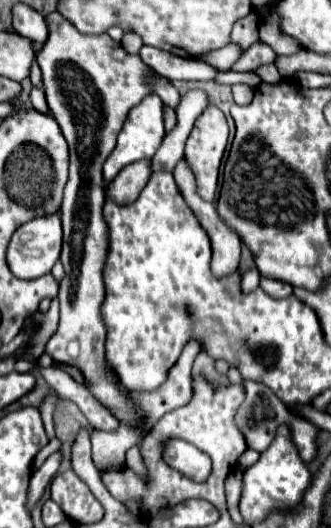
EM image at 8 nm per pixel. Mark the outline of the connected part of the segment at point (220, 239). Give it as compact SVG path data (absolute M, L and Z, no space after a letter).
M186 163L184 167L180 167L180 171L174 171L174 179L182 196L184 194L188 207L194 211L196 219L210 237L212 275L218 279L232 275L238 269L240 251L242 251L238 235L220 221L214 203L206 203L204 199L198 197L195 177L192 171L188 171Z

